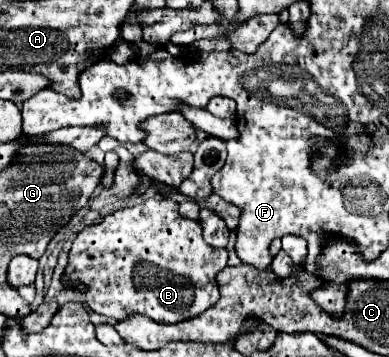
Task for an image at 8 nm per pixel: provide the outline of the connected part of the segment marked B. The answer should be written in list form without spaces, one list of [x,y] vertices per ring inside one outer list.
[[[146,199],[136,203],[134,207],[114,211],[106,215],[100,223],[84,227],[72,243],[68,267],[64,273],[64,283],[68,291],[80,293],[74,287],[74,281],[80,279],[88,285],[84,293],[86,305],[112,319],[122,321],[132,315],[146,315],[156,323],[180,323],[204,313],[208,307],[216,303],[218,281],[216,273],[226,267],[228,251],[210,247],[202,239],[202,227],[198,221],[190,221],[178,215],[178,203],[172,199]]]

